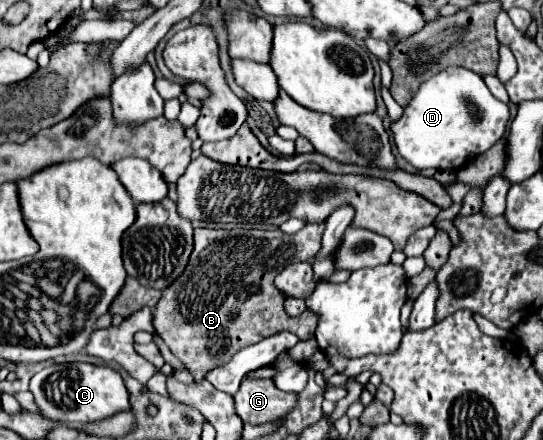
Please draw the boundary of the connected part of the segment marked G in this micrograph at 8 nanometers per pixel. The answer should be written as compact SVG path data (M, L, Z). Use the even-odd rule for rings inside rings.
M252 378L240 384L238 394L234 394L236 414L246 424L264 424L286 416L296 404L298 394L282 392L274 380Z

